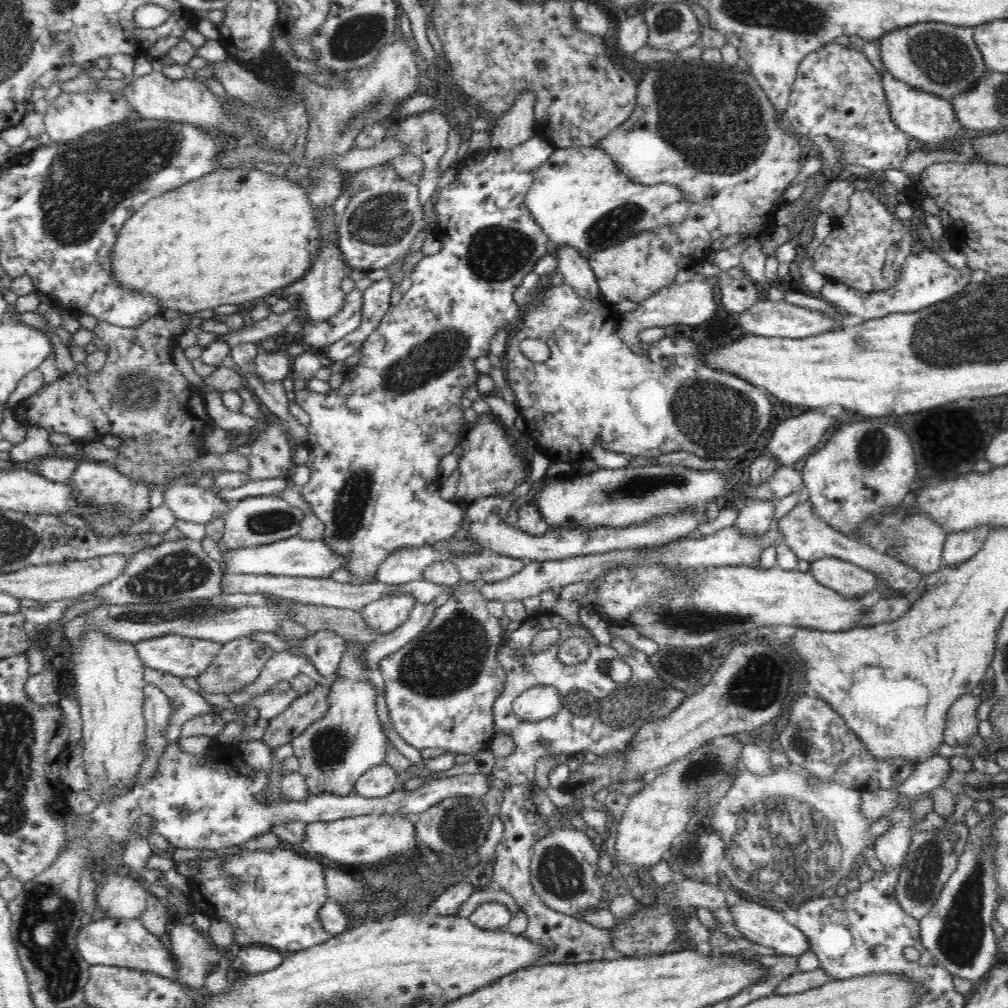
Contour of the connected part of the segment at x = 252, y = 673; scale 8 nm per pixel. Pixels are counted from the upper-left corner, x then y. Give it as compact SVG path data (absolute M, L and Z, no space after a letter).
M250 635L224 643L218 656L208 666L208 671L196 678L202 690L212 694L240 693L248 684L254 683L264 669L268 658L275 650L268 644L261 644Z

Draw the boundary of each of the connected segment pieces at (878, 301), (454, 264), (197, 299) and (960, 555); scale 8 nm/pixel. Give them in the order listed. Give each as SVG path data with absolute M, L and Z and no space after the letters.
M930 248L923 249L918 254L911 253L904 260L900 270L900 278L894 286L880 292L864 292L856 290L847 284L827 279L820 290L820 297L826 299L840 314L854 314L860 316L858 321L882 318L899 312L916 312L931 304L936 304L950 297L956 297L968 286L972 277L970 272L960 270L948 264L940 253Z
M538 136L522 142L520 146L508 150L508 152L496 152L491 148L482 152L472 152L466 155L459 163L457 175L448 187L441 189L438 194L440 199L435 206L437 222L432 229L435 238L442 242L441 250L434 255L426 255L413 268L411 272L412 285L402 295L400 304L390 306L388 312L380 320L378 328L372 331L363 347L363 357L358 364L349 368L343 375L343 383L339 389L328 391L325 396L316 394L308 386L295 392L295 402L305 410L311 423L307 427L308 440L312 444L312 451L309 452L309 459L306 466L309 468L311 477L301 488L297 488L302 498L310 506L310 510L325 524L324 536L321 538L324 544L328 545L336 555L346 559L344 569L354 575L352 585L360 587L376 583L378 568L391 556L394 551L401 547L420 547L426 544L434 545L435 542L454 537L464 522L465 505L458 502L444 500L439 495L437 487L441 484L440 475L437 473L438 464L443 456L450 454L458 444L457 434L461 426L466 422L464 407L461 405L463 392L469 385L476 384L477 375L480 373L474 364L475 358L486 357L490 352L490 341L497 333L496 331L505 326L512 330L512 326L521 318L520 309L512 299L514 290L522 285L522 278L534 270L535 264L541 256L552 252L552 247L544 229L536 223L532 213L528 211L525 204L525 197L530 191L534 182L537 170L543 162L554 152L555 146L542 140Z
M238 167L220 168L217 171L209 172L196 180L191 180L179 186L175 190L154 198L154 200L150 200L148 204L144 204L144 208L140 212L136 212L124 224L124 228L118 236L118 242L114 246L114 252L110 254L112 255L112 275L128 291L154 295L163 311L172 309L184 313L195 313L208 310L208 308L216 308L221 304L242 304L246 300L272 295L278 289L300 280L312 266L313 258L308 250L308 240L310 240L311 233L316 231L316 215L314 215L315 205L310 201L309 192L310 190L306 192L302 185L288 179L286 176L274 176L262 170Z
M980 526L972 528L972 531L955 533L947 537L942 552L943 567L956 567L966 563L982 549L990 534L987 526Z

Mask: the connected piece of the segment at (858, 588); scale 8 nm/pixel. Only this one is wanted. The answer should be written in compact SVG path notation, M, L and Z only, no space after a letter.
M832 556L814 560L810 563L810 572L819 584L832 588L845 598L865 596L878 584L869 571Z

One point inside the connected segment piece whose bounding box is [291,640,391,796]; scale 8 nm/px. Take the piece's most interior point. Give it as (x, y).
(333, 752)

